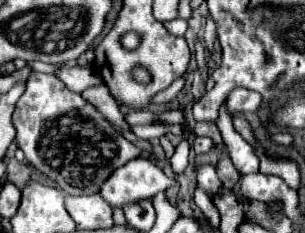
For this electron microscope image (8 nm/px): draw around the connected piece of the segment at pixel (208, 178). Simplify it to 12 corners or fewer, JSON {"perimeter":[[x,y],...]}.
{"perimeter":[[213,164],[197,168],[197,184],[215,196],[223,186]]}

